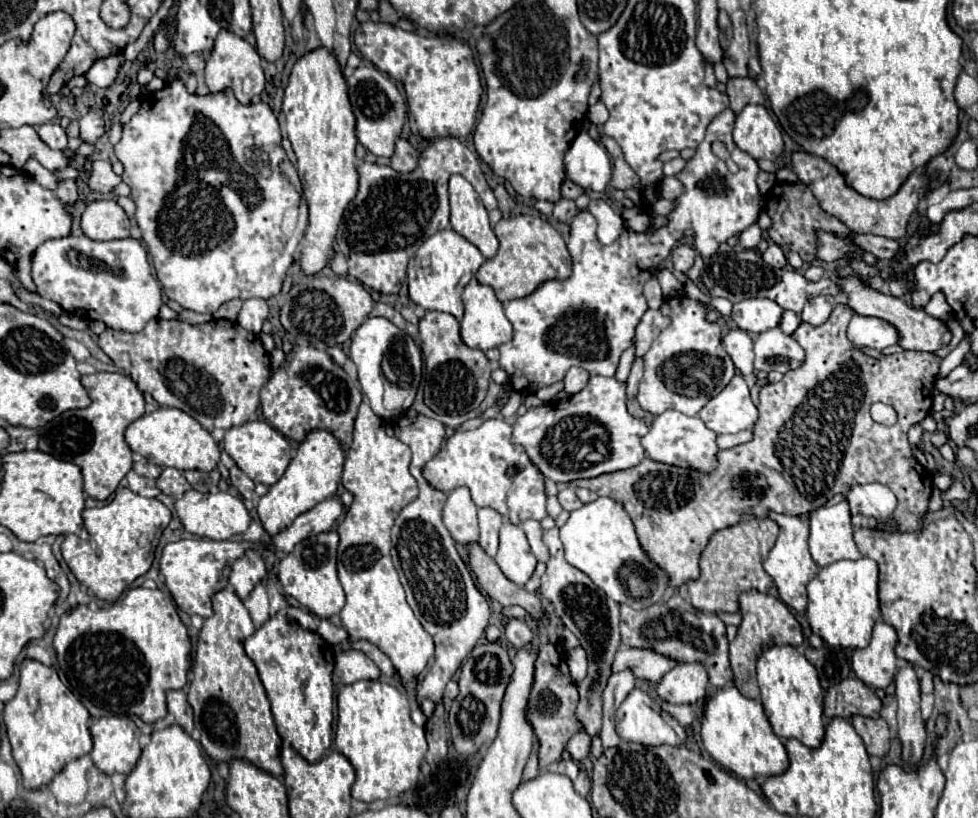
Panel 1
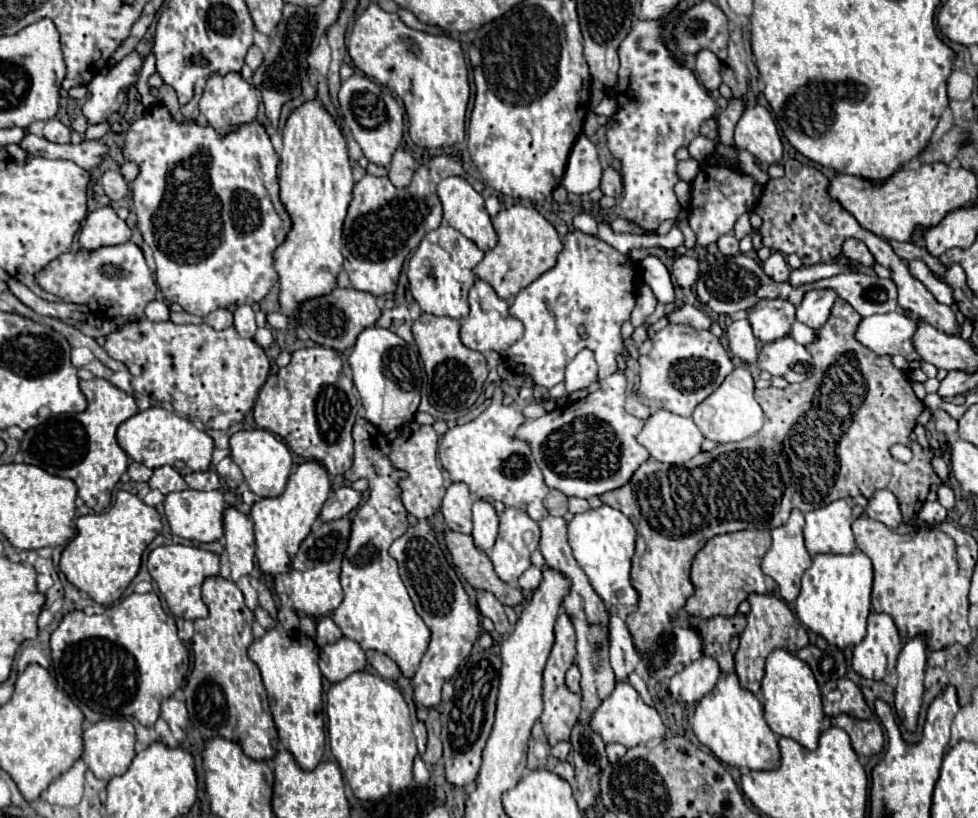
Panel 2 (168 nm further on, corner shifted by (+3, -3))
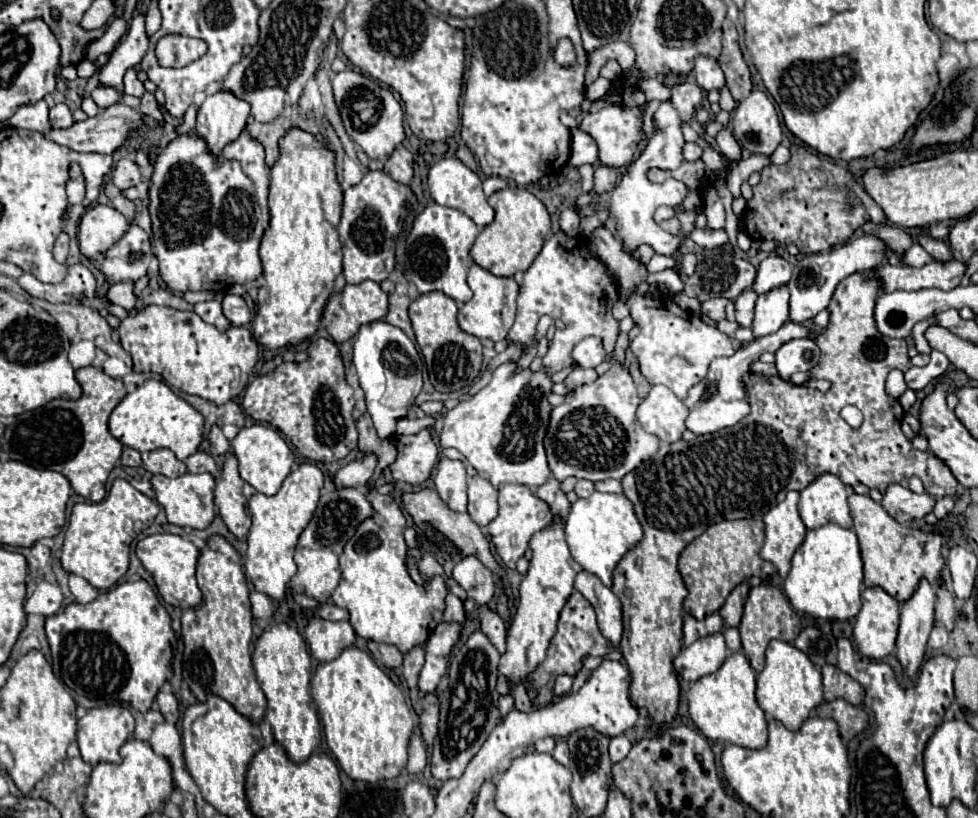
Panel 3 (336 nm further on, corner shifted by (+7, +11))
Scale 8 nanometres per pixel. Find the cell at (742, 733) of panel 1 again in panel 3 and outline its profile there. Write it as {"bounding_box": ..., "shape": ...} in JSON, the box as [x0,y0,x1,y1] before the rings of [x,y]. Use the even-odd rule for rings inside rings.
{"bounding_box":[688,654,768,750],"shape":[[[732,654],[714,672],[700,678],[688,692],[688,712],[700,732],[710,740],[760,750],[768,742],[768,724],[764,710],[756,702],[756,672],[744,654]]]}

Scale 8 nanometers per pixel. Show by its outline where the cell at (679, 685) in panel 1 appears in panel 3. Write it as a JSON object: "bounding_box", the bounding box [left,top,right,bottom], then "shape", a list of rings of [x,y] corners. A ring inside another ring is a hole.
{"bounding_box":[674,634,726,682],"shape":[[[722,634],[698,638],[674,658],[674,670],[686,682],[696,682],[710,672],[716,672],[726,660],[726,642]]]}

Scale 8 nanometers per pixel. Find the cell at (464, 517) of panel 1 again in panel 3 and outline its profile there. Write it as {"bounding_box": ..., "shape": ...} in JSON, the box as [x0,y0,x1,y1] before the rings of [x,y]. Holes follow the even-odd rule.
{"bounding_box":[434,458,466,512],"shape":[[[442,458],[434,474],[434,484],[450,510],[466,512],[466,468],[462,462]]]}

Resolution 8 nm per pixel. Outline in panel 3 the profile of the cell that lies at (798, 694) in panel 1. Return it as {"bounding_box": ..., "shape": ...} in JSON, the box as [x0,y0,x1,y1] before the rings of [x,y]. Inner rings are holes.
{"bounding_box":[756,640,822,732],"shape":[[[772,640],[766,648],[766,666],[758,674],[758,688],[756,688],[756,700],[760,708],[772,716],[774,720],[782,722],[788,730],[796,732],[802,728],[802,724],[810,718],[810,714],[816,710],[816,706],[822,702],[822,676],[810,662],[810,658],[794,648],[788,642]]]}

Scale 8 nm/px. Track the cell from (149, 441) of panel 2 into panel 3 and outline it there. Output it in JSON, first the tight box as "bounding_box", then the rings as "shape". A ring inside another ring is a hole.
{"bounding_box":[108,378,204,460],"shape":[[[152,378],[140,384],[134,392],[126,394],[126,398],[110,414],[108,422],[112,436],[124,446],[130,446],[138,452],[168,448],[176,454],[178,460],[186,460],[198,452],[204,434],[204,416],[186,400],[176,396],[164,382]]]}

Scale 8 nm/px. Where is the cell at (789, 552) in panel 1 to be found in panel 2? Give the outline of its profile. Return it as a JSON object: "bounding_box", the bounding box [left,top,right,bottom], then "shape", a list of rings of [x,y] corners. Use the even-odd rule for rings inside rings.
{"bounding_box":[762,508,810,602],"shape":[[[794,508],[790,512],[790,518],[784,526],[778,526],[772,530],[772,546],[766,552],[766,556],[762,558],[762,572],[768,574],[770,578],[776,580],[776,584],[780,586],[780,594],[786,602],[794,602],[800,590],[800,578],[804,574],[804,570],[810,568],[810,554],[804,546],[804,536],[802,536],[802,526],[804,526],[804,514]]]}

